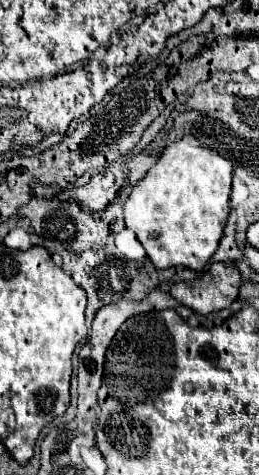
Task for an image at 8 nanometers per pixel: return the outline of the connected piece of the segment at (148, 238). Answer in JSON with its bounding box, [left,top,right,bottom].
[123,138,233,270]

